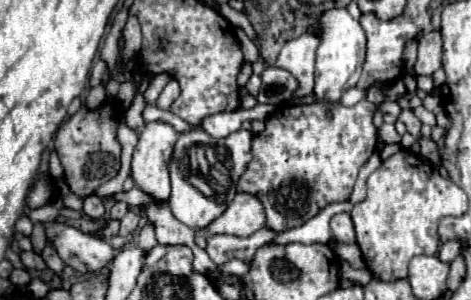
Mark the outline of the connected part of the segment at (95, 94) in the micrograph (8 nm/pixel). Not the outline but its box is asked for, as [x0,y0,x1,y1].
[86,84,106,108]

